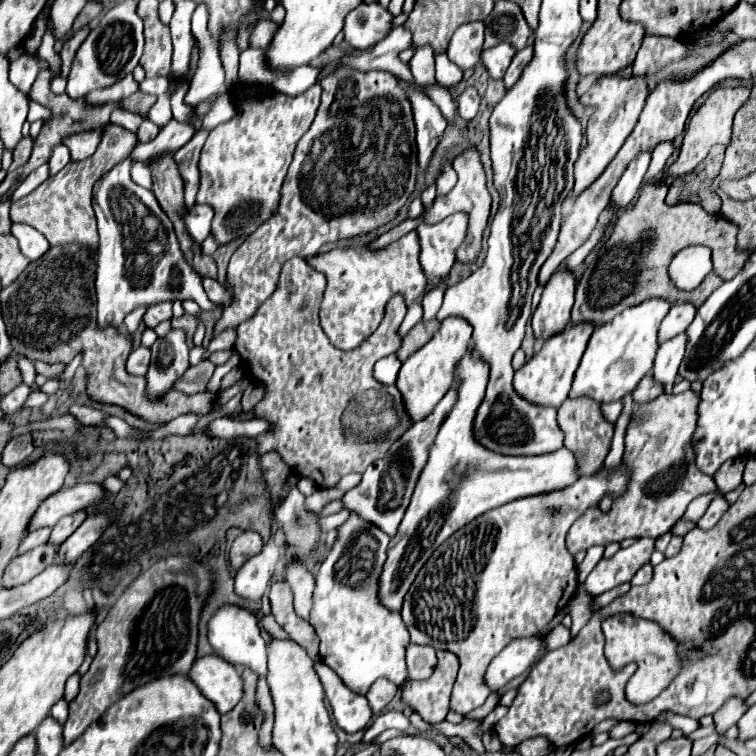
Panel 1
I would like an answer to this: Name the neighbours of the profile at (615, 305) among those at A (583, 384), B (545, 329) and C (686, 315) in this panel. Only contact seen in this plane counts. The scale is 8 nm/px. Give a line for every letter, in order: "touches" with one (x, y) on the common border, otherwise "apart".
A: touches (632, 306)
B: touches (573, 299)
C: touches (684, 302)

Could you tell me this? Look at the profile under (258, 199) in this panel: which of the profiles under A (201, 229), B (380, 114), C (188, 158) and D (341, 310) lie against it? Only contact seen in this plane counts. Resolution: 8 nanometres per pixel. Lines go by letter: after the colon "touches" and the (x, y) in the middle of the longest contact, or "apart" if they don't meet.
A: touches (213, 213)
B: touches (291, 160)
C: touches (198, 168)
D: apart

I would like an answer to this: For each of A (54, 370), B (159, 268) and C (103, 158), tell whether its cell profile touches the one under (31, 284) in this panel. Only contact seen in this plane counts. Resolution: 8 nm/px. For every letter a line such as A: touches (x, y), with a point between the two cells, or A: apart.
A: touches (50, 362)
B: touches (105, 327)
C: touches (78, 245)

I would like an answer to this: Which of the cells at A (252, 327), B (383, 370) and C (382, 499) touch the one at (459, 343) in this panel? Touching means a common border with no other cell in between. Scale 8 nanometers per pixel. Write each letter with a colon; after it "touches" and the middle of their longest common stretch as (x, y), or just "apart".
A: touches (405, 407)
B: touches (397, 373)
C: touches (436, 404)

